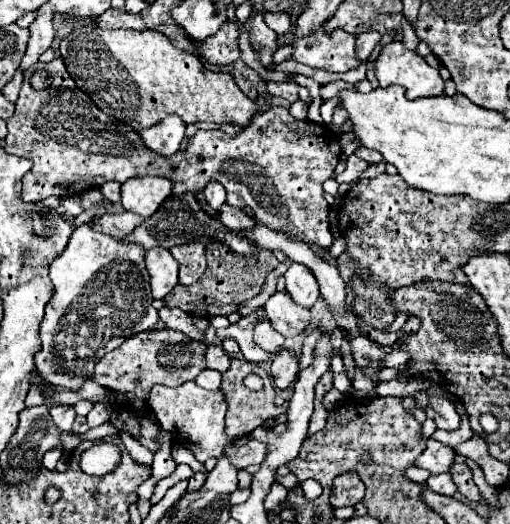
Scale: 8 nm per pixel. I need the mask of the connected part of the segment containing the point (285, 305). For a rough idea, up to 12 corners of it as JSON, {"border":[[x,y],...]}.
{"border":[[277,291],[265,313],[283,337],[309,327],[309,311]]}

